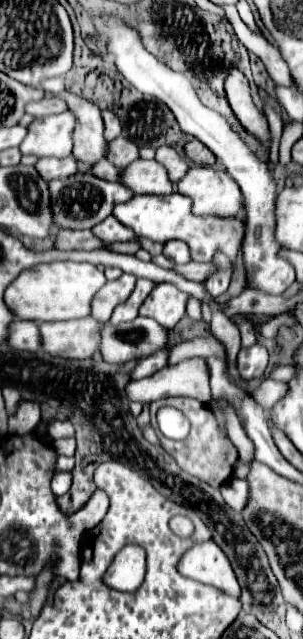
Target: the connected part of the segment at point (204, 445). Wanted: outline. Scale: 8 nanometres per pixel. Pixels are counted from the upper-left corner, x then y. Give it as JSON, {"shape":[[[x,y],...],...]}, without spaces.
{"shape":[[[169,397],[161,400],[154,401],[150,404],[150,418],[151,424],[154,429],[158,432],[158,426],[156,421],[157,411],[165,405],[171,405],[171,407],[177,407],[180,411],[188,416],[189,421],[191,421],[191,435],[189,439],[185,441],[175,441],[171,443],[169,441],[169,451],[171,451],[171,445],[175,445],[175,461],[177,465],[187,471],[189,475],[195,475],[199,477],[201,481],[213,485],[213,487],[221,487],[223,481],[227,481],[231,477],[231,471],[233,471],[233,465],[237,461],[237,449],[233,447],[231,441],[223,439],[221,431],[219,431],[219,425],[217,425],[217,419],[213,417],[213,413],[209,411],[207,405],[199,403],[197,399],[191,399],[191,397]]]}

